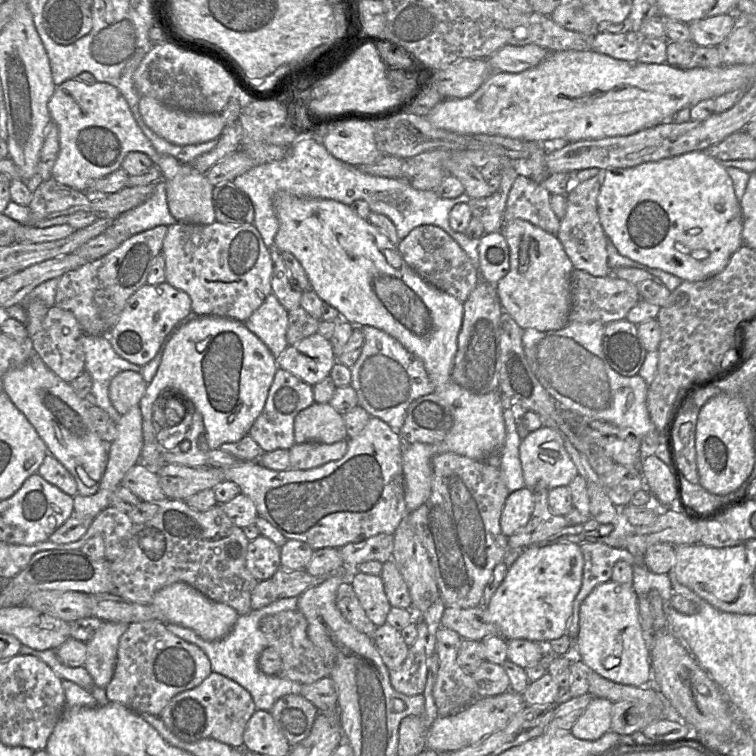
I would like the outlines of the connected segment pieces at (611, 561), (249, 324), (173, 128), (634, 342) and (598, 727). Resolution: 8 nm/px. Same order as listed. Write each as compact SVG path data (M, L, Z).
M599 542L579 545L584 559L582 584L573 602L573 612L566 632L573 640L573 649L579 632L579 612L583 600L596 586L611 580L613 567L618 561L624 561L631 566L642 563L626 549L613 548Z
M271 293L245 322L246 327L268 347L276 359L288 347L288 313Z
M141 96L138 107L144 123L157 135L176 145L218 139L226 126L221 113L188 112L149 96Z
M626 318L606 324L603 351L611 367L626 377L639 373L647 355L638 325Z
M594 697L572 726L571 734L590 741L602 737L611 730L613 703L605 698Z

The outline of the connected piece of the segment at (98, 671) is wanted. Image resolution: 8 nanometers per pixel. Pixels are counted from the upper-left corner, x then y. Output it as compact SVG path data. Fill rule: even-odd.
M103 621L93 637L86 642L87 656L83 667L94 685L105 689L113 677L120 637L128 624Z

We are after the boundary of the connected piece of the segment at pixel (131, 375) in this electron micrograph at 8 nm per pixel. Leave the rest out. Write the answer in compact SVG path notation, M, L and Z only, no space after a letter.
M131 370L118 373L109 386L109 398L113 407L122 416L139 405L148 384L141 372Z

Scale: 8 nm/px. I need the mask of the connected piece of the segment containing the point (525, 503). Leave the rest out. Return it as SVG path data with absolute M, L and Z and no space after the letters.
M523 487L510 493L500 517L502 533L509 537L524 527L529 522L533 510L534 494L532 489Z

